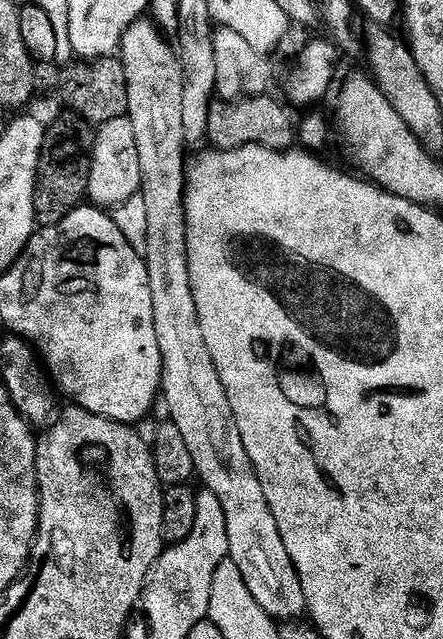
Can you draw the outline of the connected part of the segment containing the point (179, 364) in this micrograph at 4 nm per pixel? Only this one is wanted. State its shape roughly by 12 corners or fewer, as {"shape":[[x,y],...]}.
{"shape":[[151,18],[118,58],[170,405],[254,601],[302,581],[206,349],[188,264],[184,65]]}

